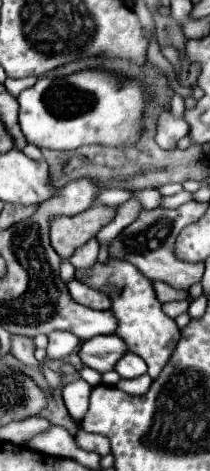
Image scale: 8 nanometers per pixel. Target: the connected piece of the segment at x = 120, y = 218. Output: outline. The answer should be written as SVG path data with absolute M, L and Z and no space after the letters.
M130 199L128 203L124 203L124 205L118 207L116 217L98 233L96 239L100 241L100 253L98 253L98 261L100 261L100 263L108 263L108 251L106 251L108 243L110 243L128 223L132 223L132 221L138 217L140 209L142 209L140 203L138 203L136 199Z

